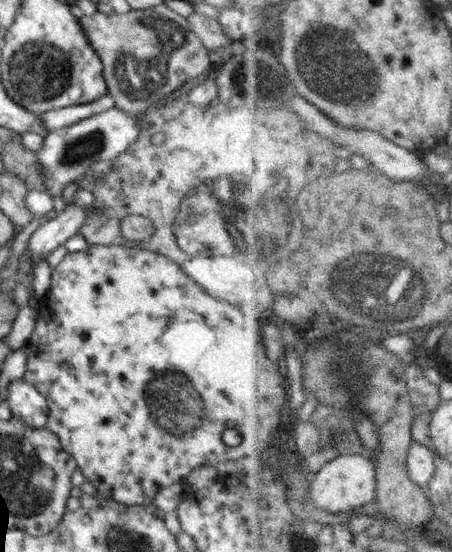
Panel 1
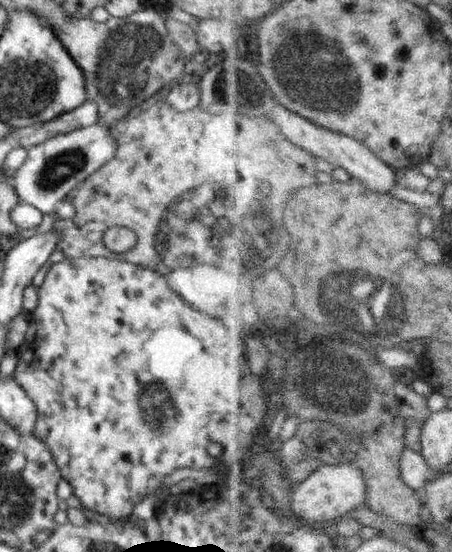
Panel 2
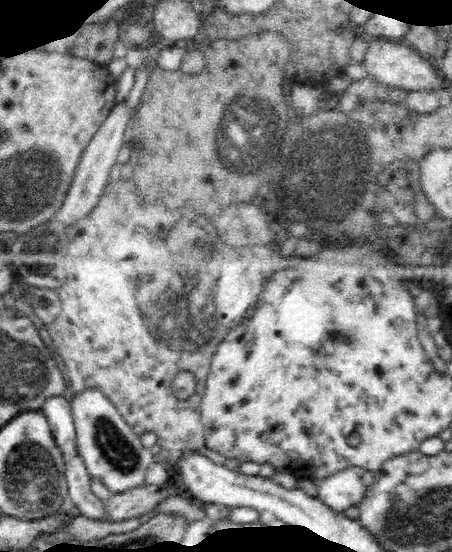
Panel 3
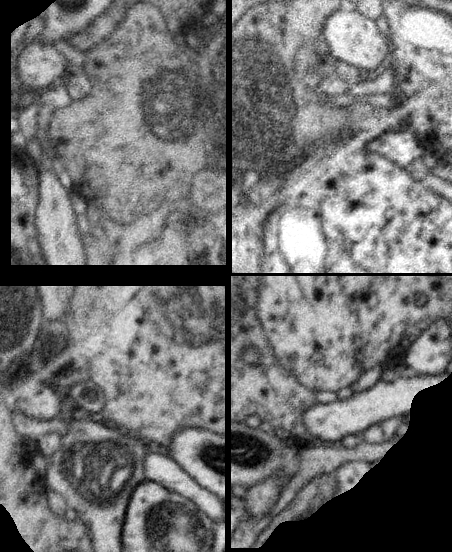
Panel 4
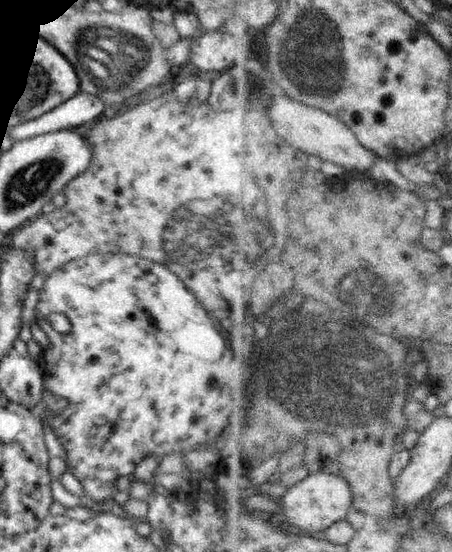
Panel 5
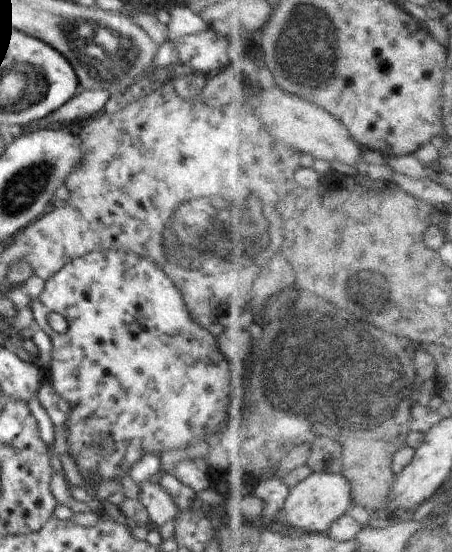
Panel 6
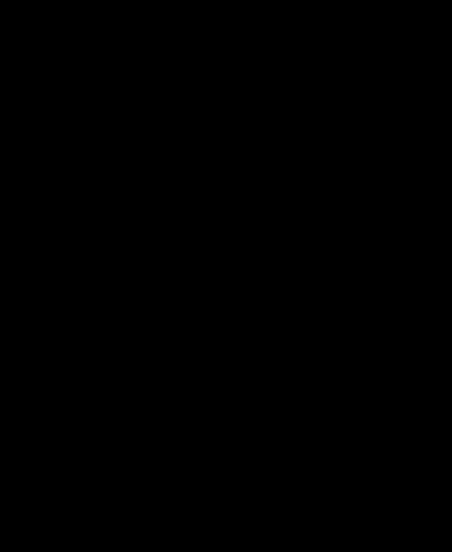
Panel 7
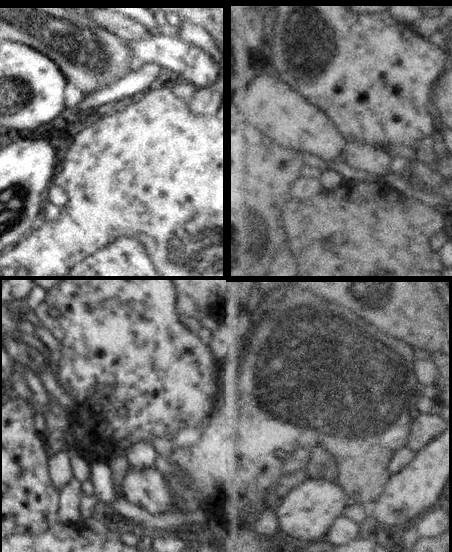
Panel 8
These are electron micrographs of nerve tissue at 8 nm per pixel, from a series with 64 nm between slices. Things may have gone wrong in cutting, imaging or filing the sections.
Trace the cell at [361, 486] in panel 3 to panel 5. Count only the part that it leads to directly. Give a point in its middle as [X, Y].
[20, 378]

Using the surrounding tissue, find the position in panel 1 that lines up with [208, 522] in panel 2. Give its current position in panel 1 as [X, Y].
[228, 510]

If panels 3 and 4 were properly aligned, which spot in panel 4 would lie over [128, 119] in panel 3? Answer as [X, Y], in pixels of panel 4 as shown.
[58, 169]

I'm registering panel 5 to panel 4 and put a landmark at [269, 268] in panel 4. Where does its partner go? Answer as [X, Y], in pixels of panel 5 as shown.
[191, 299]

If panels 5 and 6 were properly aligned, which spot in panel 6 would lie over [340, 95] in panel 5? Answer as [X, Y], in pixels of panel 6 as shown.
[337, 93]

